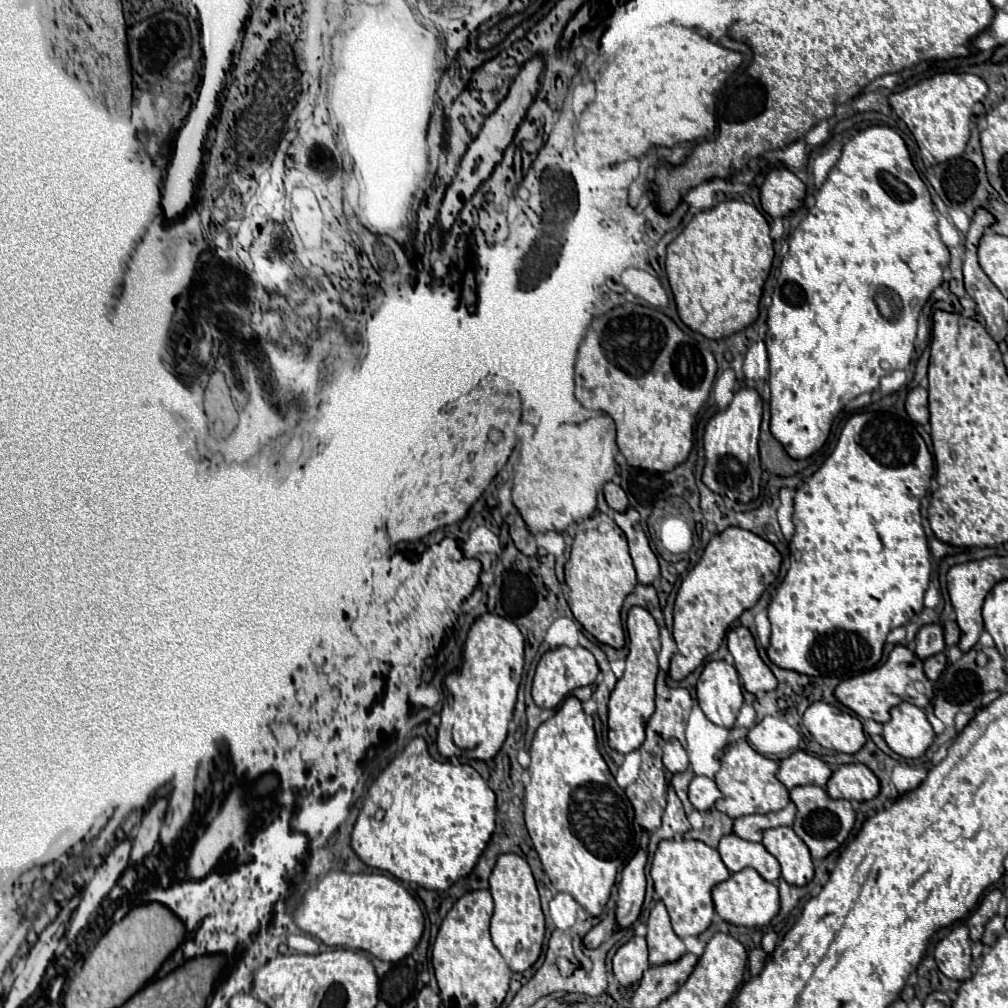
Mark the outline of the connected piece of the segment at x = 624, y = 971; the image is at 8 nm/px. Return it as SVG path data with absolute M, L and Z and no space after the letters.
M632 937L626 945L622 945L616 951L612 963L614 963L614 975L624 987L638 983L642 979L642 973L650 967L646 939Z

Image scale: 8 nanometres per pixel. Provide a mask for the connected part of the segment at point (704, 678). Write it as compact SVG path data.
M710 661L698 679L696 699L712 723L730 729L744 703L734 665L728 665L726 661Z

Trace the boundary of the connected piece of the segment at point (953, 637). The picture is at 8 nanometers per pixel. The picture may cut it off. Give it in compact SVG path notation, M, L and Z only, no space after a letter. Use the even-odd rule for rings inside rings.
M954 621L944 623L944 637L946 637L946 645L958 645L960 629L958 629L958 625Z

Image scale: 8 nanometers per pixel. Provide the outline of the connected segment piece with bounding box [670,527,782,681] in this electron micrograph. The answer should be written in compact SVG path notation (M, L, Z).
M728 527L710 539L702 559L684 577L676 595L674 639L680 653L674 655L670 663L670 677L674 681L682 681L686 675L690 675L722 645L732 621L750 609L760 599L764 589L776 579L780 563L782 555L778 549L752 531Z

